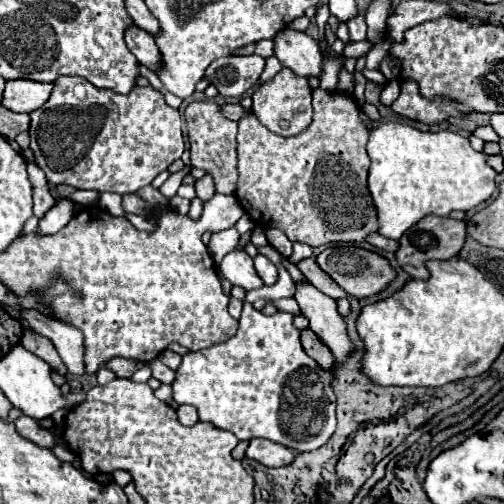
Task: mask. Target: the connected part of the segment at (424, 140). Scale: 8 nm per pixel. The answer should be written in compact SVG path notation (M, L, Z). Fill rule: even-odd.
M384 121L370 131L368 155L372 161L368 169L368 191L376 209L376 219L380 221L378 233L388 239L400 239L400 235L424 215L434 213L438 217L446 217L450 211L468 211L490 199L496 191L496 171L486 165L484 153L474 151L466 137L448 129L420 131L404 123Z

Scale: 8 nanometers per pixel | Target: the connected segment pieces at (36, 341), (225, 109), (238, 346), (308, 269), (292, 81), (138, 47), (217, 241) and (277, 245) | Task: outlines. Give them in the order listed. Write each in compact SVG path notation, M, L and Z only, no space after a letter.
M24 329L20 343L22 343L28 351L32 351L32 353L36 353L38 357L42 357L44 361L48 361L48 365L50 365L56 373L66 375L66 367L64 367L64 363L60 361L58 353L56 353L56 349L54 349L54 345L52 345L52 341L48 341L46 337L40 337L40 335L38 335L36 331L32 331L32 329Z
M226 103L220 107L220 113L226 117L226 119L232 119L232 121L238 121L246 111L240 107L240 105L234 105L234 103Z
M246 301L240 315L240 327L234 337L182 355L180 369L176 369L176 379L172 381L172 391L178 405L186 403L198 409L200 421L210 421L228 429L244 441L262 437L294 451L314 451L322 447L336 429L336 395L330 387L330 375L304 353L300 331L292 325L292 315L278 311L272 317L266 317Z
M312 257L298 261L296 267L302 271L302 275L304 275L304 277L306 277L306 279L316 287L316 289L320 289L322 293L326 293L328 297L332 297L332 299L348 297L348 295L344 293L344 289L340 289L338 283L332 281L332 279L330 279L330 277L328 277L320 267L318 267L318 263L316 263Z
M284 67L274 79L262 83L254 91L254 95L252 95L252 113L272 133L278 133L282 137L298 135L312 121L312 89L308 85L308 79L298 77L296 73L292 73L292 69Z
M128 25L126 33L124 33L124 39L126 39L128 49L138 59L138 63L146 65L152 71L158 69L160 51L158 51L158 47L154 43L154 37L148 37L148 33L144 33L144 29L136 29L136 25Z
M232 227L232 229L226 229L226 231L220 231L220 233L214 233L212 235L212 241L208 243L208 249L210 249L210 253L212 253L212 259L216 261L216 263L220 263L222 261L222 257L230 251L230 249L234 249L236 245L238 245L238 241L240 241L240 233Z
M266 229L264 233L266 233L268 243L270 243L280 255L286 255L286 257L292 255L292 241L290 241L280 229Z

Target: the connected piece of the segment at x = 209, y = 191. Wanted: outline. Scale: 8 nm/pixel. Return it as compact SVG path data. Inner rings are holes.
M210 174L195 181L196 194L203 202L208 201L215 194L214 181Z

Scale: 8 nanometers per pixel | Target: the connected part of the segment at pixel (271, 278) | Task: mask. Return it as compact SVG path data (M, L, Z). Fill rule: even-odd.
M258 253L254 257L254 267L256 267L256 273L260 275L260 279L264 281L264 285L274 285L278 281L278 269L268 257Z

